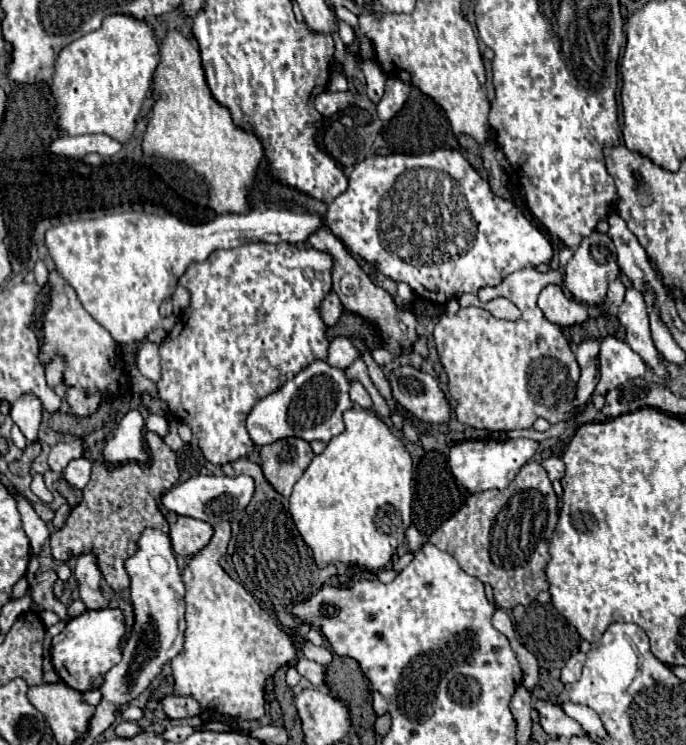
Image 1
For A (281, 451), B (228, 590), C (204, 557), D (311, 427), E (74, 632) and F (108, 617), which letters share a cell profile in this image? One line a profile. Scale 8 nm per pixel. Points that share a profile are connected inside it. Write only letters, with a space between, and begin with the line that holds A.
A
B C
D
E F

